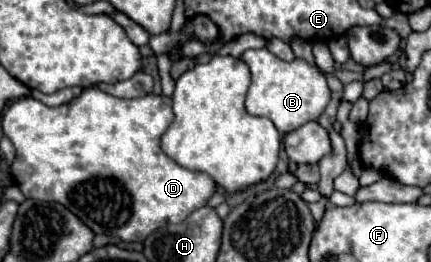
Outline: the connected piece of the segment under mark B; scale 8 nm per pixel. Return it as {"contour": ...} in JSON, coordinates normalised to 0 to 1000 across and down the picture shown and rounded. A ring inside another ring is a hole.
{"contour":[[[619,183],[606,191],[573,191],[559,221],[582,260],[582,336],[573,351],[573,427],[587,443],[624,450],[652,511],[680,504],[694,481],[735,458],[768,382],[768,336],[759,321],[759,282],[717,244],[703,221],[684,221],[661,237],[629,206]]]}

